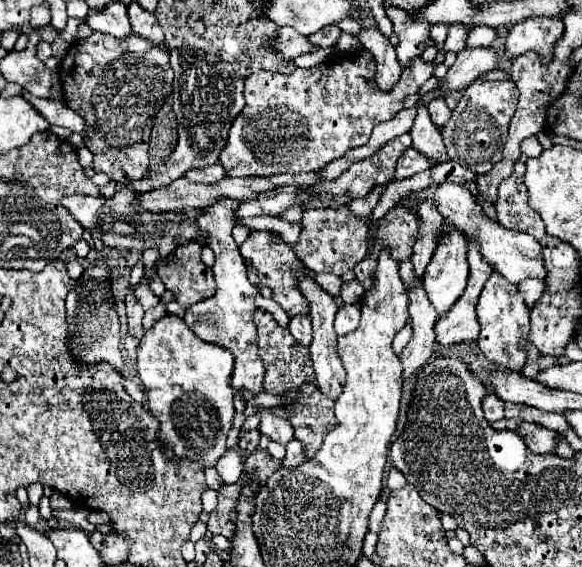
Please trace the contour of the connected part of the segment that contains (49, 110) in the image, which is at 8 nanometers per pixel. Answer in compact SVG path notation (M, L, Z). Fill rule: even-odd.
M24 93L24 97L48 119L50 125L60 125L70 129L72 133L80 133L84 135L84 117L80 117L76 111L72 111L70 107L66 107L60 101L44 101L40 97L32 97L30 93Z

